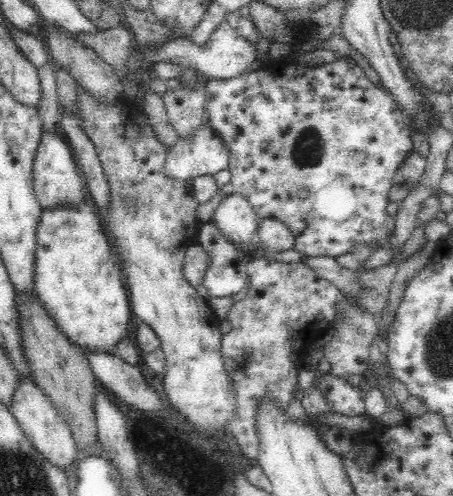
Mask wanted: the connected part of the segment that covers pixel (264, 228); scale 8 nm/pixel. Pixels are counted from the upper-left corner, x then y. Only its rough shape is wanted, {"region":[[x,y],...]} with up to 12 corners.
{"region":[[259,219],[255,238],[272,252],[294,248],[289,227]]}

